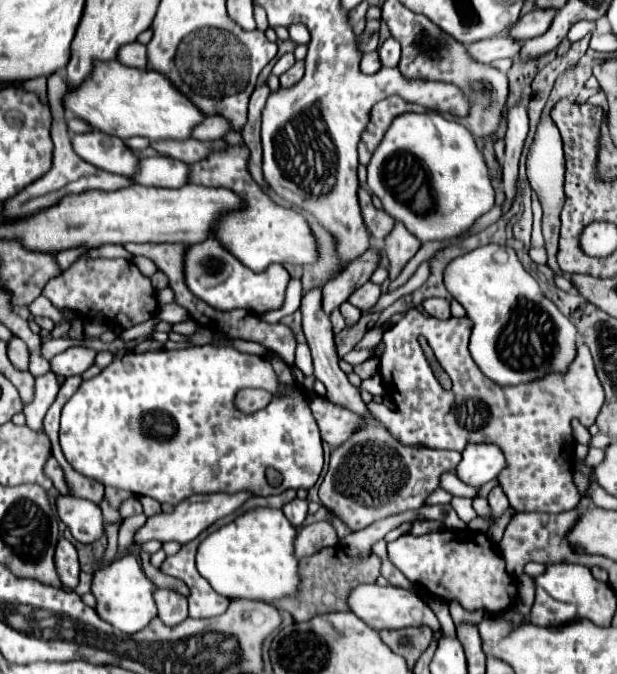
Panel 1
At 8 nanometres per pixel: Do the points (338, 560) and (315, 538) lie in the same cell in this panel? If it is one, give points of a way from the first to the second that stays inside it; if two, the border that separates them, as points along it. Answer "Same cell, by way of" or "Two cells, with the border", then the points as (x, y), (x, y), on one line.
Two cells, with the border (299, 560), (302, 560), (304, 557), (313, 555), (314, 553), (316, 553), (316, 551), (320, 551), (320, 549), (323, 549), (324, 547), (339, 546)

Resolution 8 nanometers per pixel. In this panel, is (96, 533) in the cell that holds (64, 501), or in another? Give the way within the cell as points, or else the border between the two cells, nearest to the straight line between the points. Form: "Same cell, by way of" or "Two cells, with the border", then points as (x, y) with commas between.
Same cell, by way of (95, 519)

